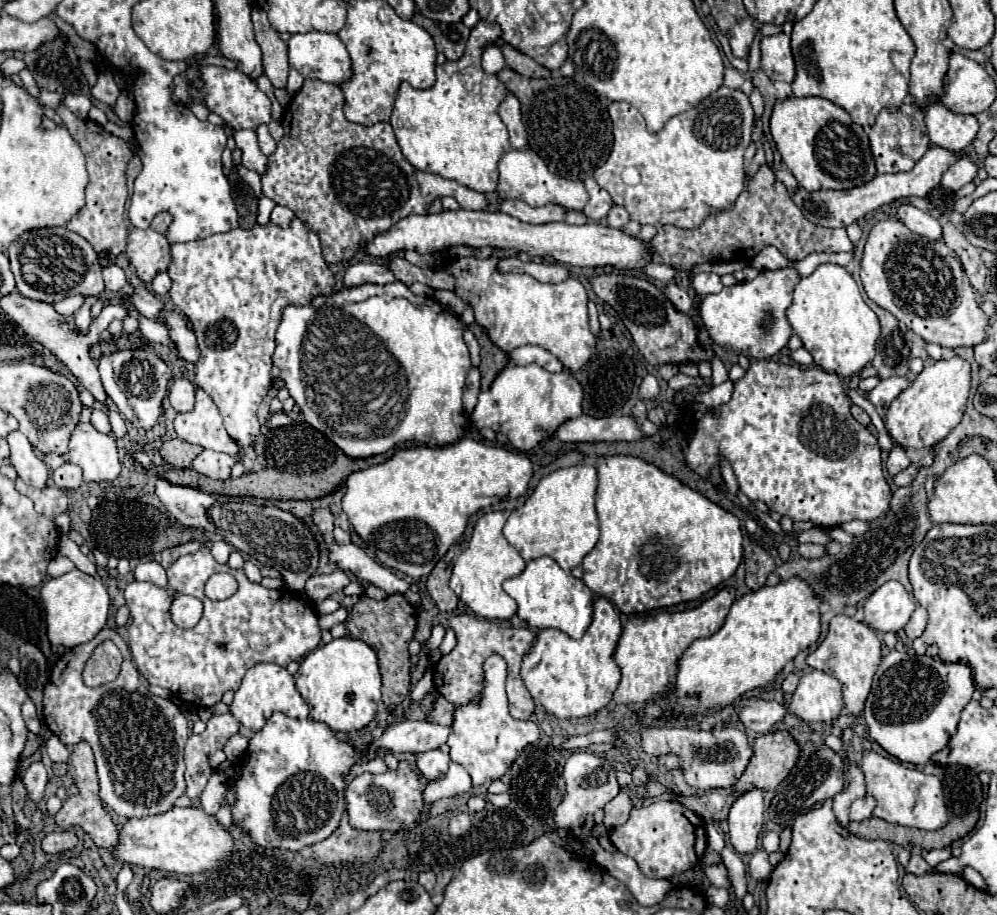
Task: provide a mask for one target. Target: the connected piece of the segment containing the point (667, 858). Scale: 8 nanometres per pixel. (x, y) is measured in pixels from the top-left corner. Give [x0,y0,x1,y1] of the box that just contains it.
[610,801,706,879]

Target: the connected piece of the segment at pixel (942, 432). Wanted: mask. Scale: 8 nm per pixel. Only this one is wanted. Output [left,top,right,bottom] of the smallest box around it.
[886,355,970,449]

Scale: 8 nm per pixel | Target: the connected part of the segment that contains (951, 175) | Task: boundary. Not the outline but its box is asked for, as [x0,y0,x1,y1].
[942,159,978,189]

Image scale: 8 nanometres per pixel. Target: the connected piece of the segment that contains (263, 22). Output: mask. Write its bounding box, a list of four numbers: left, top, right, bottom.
[252,9,288,87]

